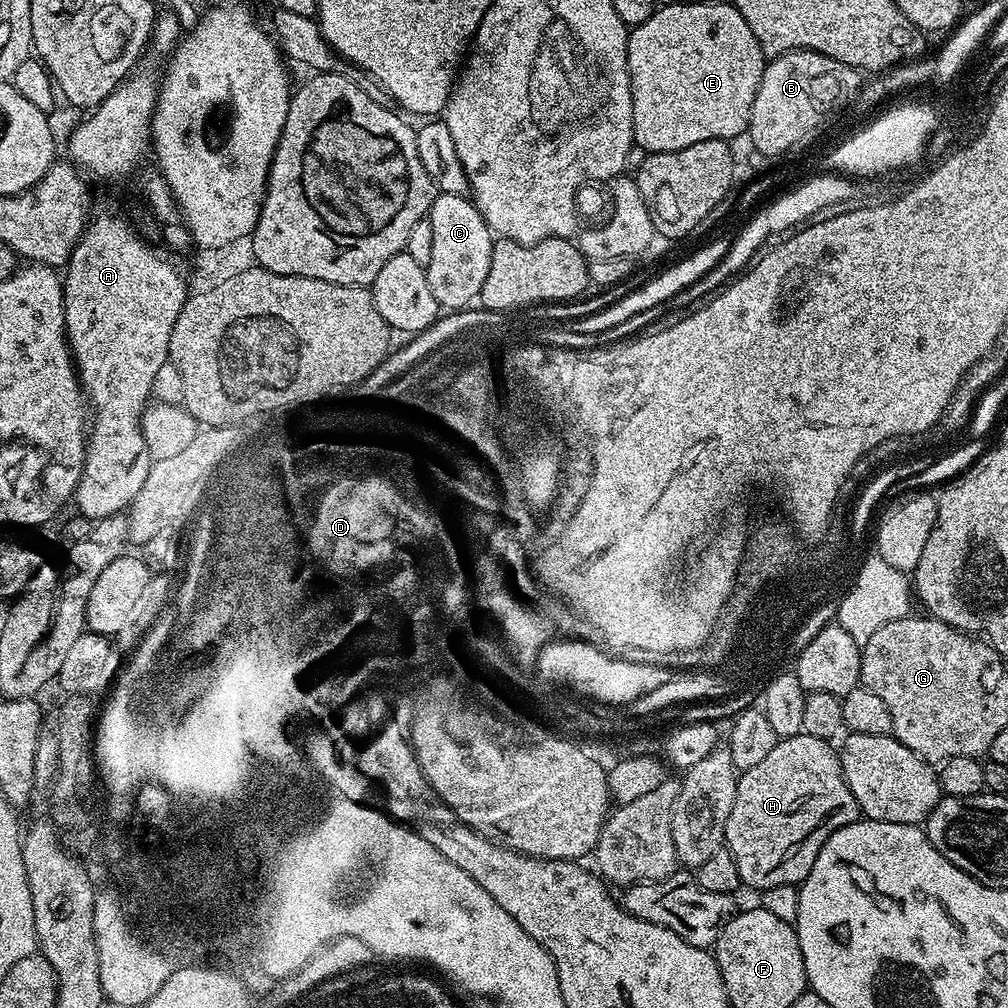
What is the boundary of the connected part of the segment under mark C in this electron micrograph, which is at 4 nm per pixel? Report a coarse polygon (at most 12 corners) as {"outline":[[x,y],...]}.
{"outline":[[437,195],[426,266],[444,310],[467,309],[490,274],[492,229],[467,195]]}

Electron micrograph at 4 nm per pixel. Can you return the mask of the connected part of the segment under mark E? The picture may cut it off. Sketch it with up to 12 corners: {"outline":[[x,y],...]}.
{"outline":[[732,3],[627,42],[635,145],[729,141],[766,57]]}

